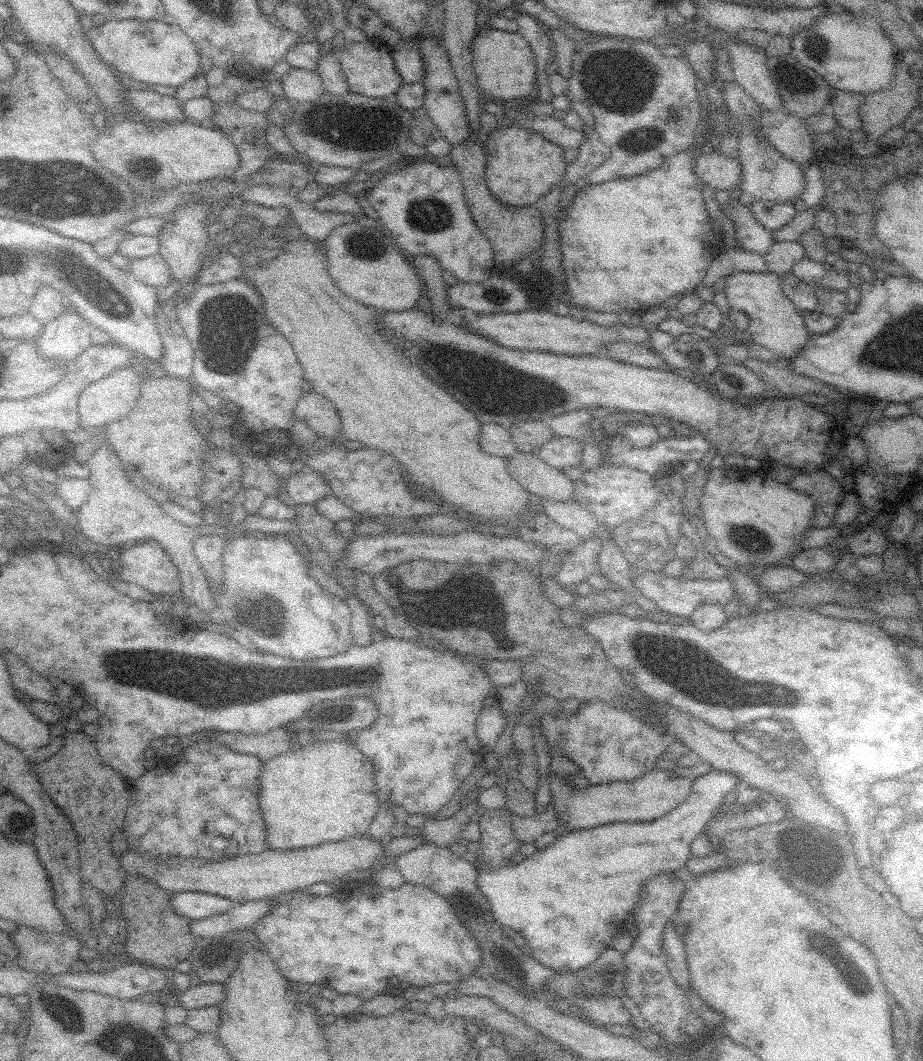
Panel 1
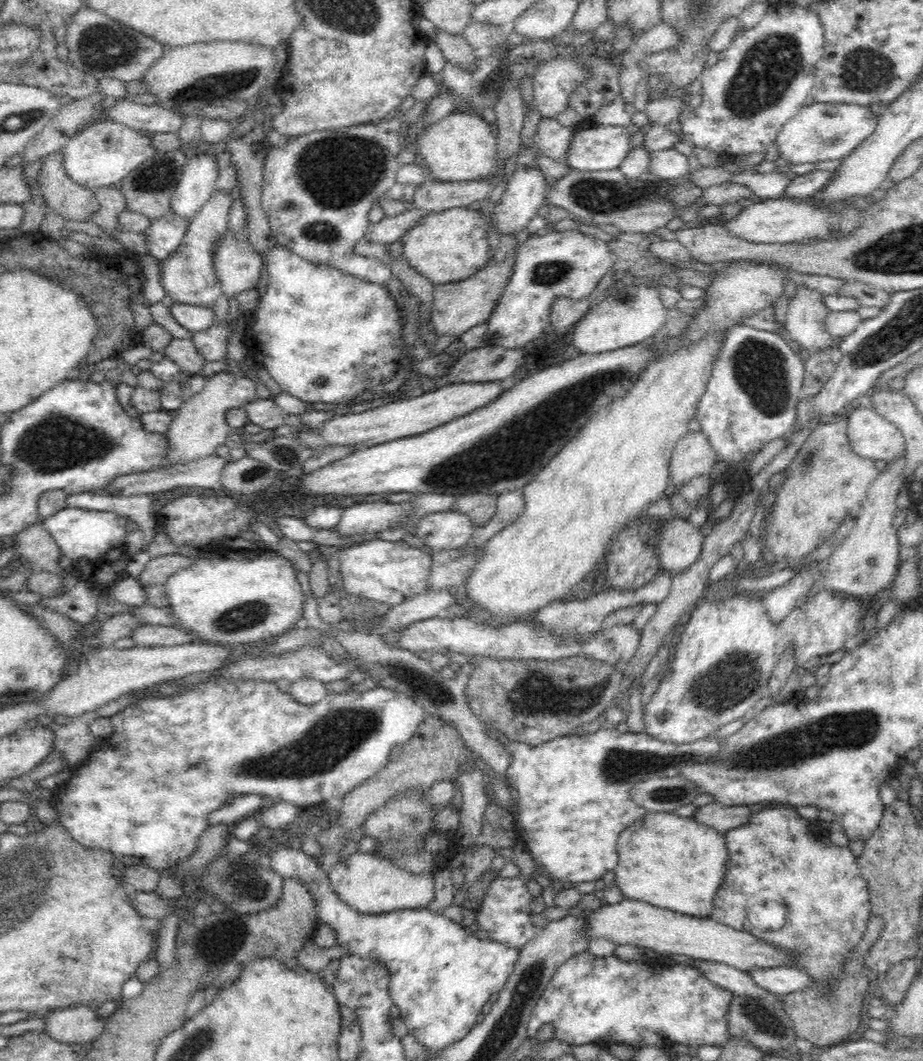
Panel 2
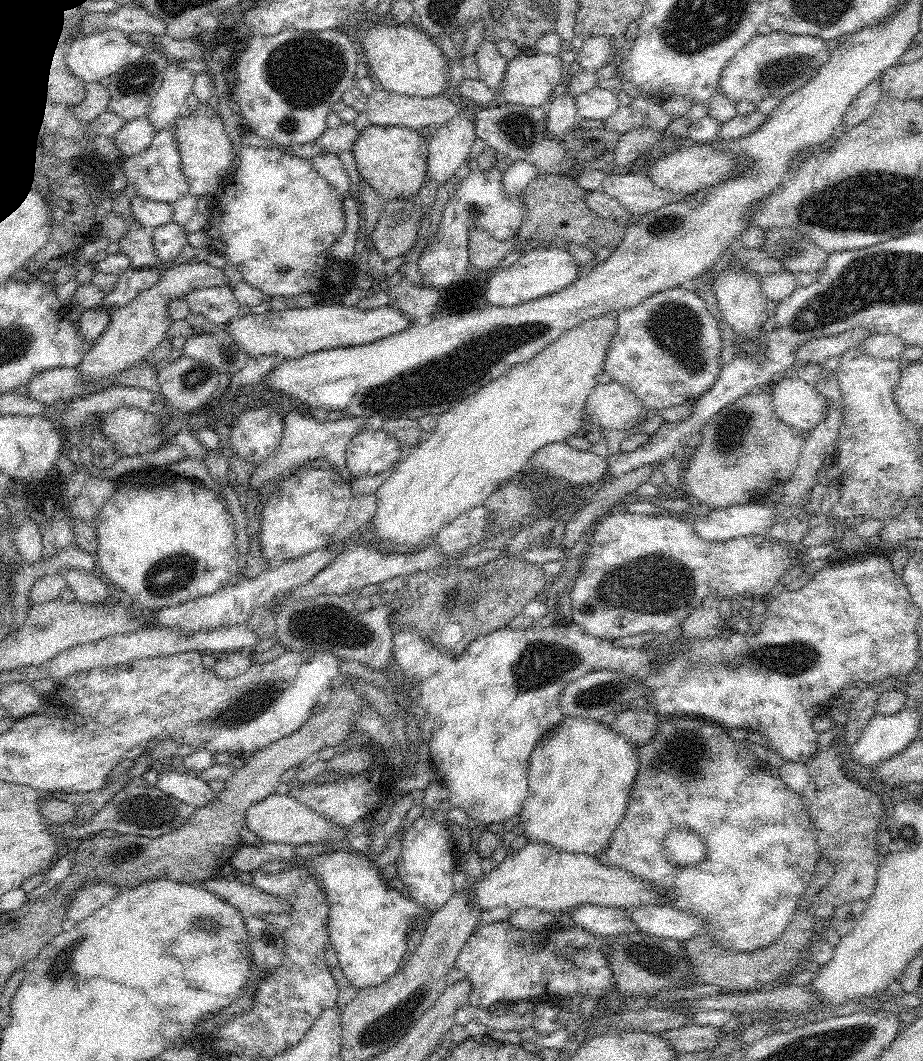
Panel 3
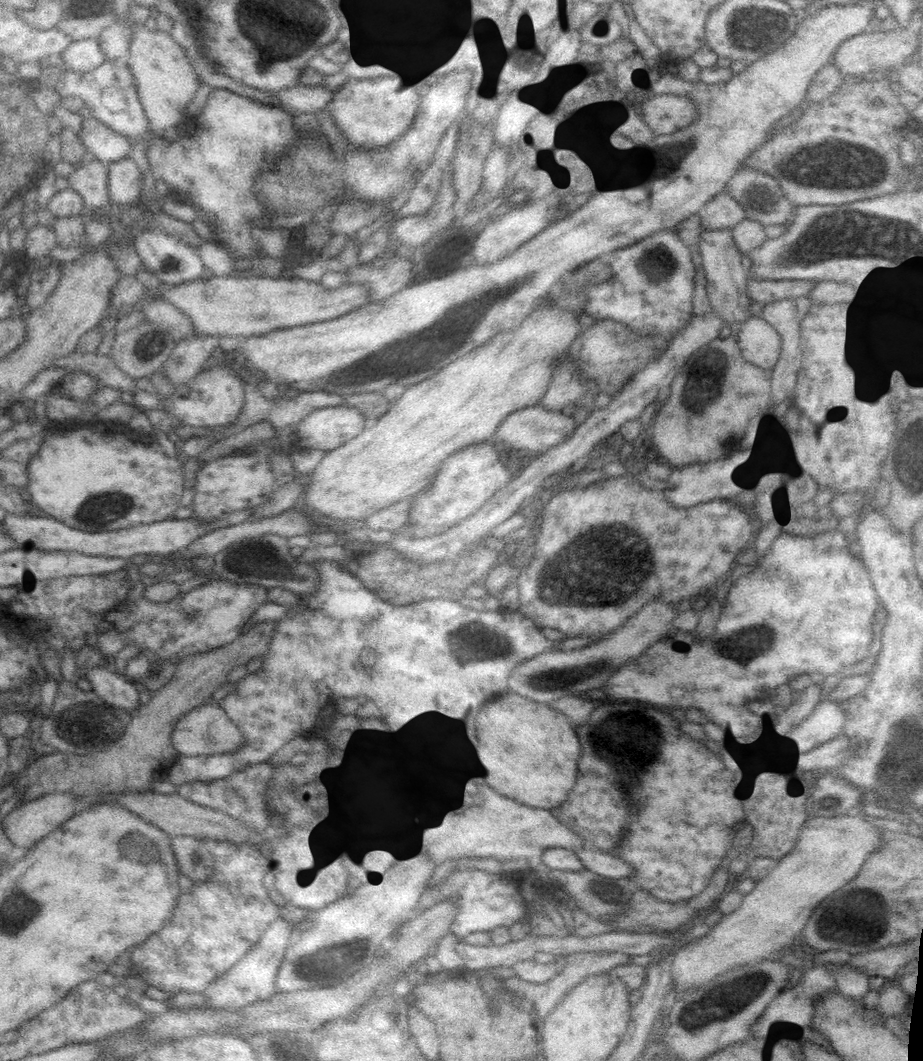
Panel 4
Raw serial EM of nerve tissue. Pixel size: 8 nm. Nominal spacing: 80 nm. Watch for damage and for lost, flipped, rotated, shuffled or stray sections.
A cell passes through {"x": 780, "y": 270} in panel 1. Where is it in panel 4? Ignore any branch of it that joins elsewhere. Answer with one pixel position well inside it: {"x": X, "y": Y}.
{"x": 92, "y": 181}

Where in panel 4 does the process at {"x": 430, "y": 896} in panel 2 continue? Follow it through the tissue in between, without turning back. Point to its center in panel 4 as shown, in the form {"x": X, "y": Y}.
{"x": 206, "y": 730}

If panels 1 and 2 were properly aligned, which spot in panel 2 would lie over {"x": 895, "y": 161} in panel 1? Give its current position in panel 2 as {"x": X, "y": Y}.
{"x": 72, "y": 259}

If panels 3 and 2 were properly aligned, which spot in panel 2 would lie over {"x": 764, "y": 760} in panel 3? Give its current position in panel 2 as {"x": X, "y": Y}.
{"x": 830, "y": 833}

